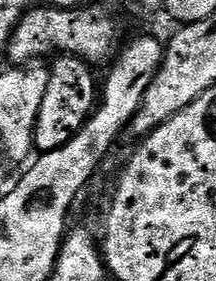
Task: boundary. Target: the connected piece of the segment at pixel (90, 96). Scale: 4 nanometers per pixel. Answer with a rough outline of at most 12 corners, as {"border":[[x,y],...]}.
{"border":[[56,57],[35,150],[73,140],[97,106],[92,63]]}

